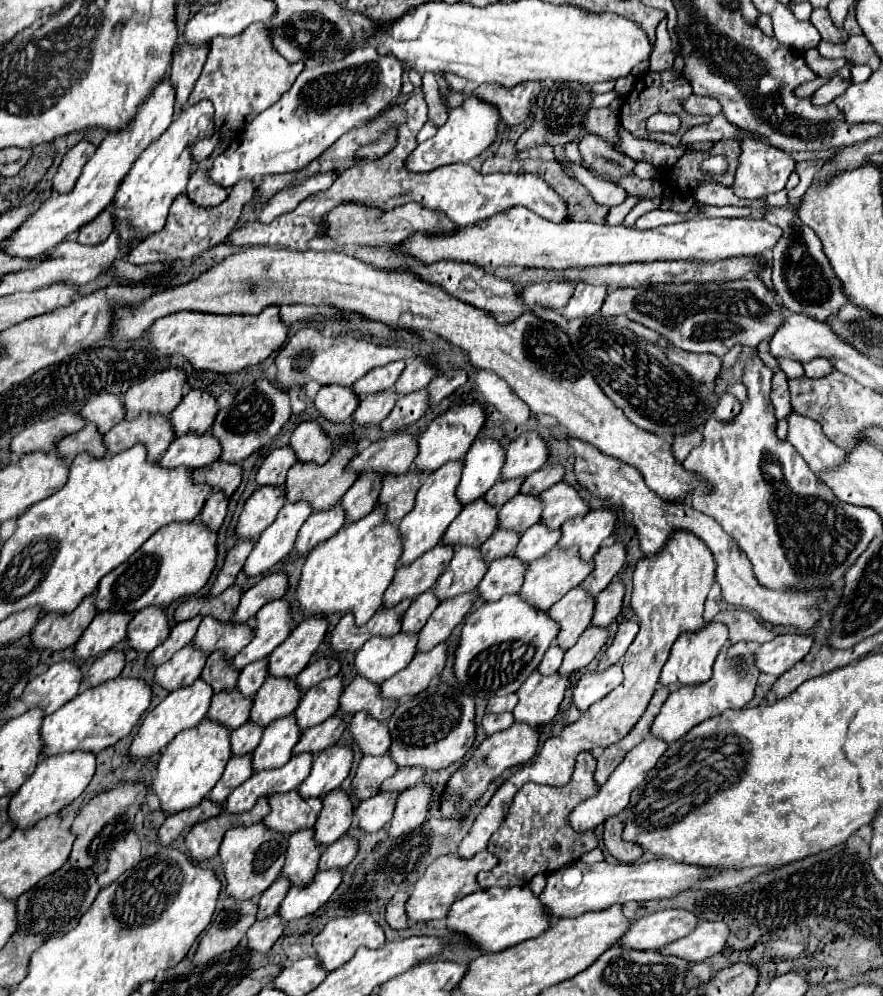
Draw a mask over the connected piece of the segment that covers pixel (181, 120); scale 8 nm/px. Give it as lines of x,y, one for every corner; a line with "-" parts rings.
200,100
194,106
186,106
182,114
166,128
166,132
150,144
148,150
134,162
132,170
126,174
122,186
114,196
114,218
118,218
118,232
122,240
132,240
148,236
164,226
168,208
178,194
184,192
188,176
192,174
192,148
206,138
214,136
214,108
210,100

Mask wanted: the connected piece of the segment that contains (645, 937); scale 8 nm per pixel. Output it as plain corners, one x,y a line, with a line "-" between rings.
660,910
632,924
620,946
636,950
660,950
678,938
688,936
700,918
690,910

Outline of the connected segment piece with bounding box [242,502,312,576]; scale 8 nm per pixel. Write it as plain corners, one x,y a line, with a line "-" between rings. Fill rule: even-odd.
304,502
284,504
276,520
260,534
242,572
246,576
260,576
268,572
274,564
278,564
284,556
288,556
294,548
294,540
296,540
296,532
300,530
300,524
304,524
304,520
310,514
312,508
308,508
308,504

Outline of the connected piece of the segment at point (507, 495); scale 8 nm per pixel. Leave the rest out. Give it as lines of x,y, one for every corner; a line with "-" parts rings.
520,478
520,480
508,480
508,482
496,482
496,484
484,494
486,504
490,504
492,508
500,508
500,504
506,504
512,496
518,494
522,482
524,482
524,478

